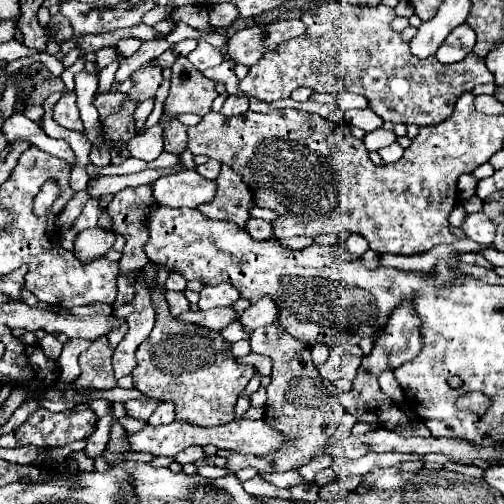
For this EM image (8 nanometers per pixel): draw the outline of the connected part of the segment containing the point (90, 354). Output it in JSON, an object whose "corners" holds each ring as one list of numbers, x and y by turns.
{"corners":[[102,336,92,342,92,346,80,354,80,368,82,374,72,386,82,386,82,388,116,388,118,380,114,378,114,368,112,368,112,348,108,346,108,338]]}

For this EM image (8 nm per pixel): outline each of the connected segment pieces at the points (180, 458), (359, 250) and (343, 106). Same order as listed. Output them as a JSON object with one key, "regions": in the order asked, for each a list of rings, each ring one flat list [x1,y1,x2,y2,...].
{"regions":[[[190,446,190,448,186,448,186,450,182,450,178,456,176,456,176,462,180,462,180,464,186,464,186,462,198,462,200,458,204,456,204,452,202,452,202,448,198,448,198,446]],[[352,234,352,236,348,238,348,250,354,252,354,254,364,254,364,252,368,250,368,242,366,242,362,236]],[[340,92,338,94,338,108,340,110,368,108,368,100,364,96,356,96,356,94,350,94,350,92]]]}

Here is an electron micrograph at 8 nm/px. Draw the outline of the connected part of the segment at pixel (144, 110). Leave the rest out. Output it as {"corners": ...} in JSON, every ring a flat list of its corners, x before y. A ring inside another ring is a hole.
{"corners":[[154,98,145,100,144,102,138,105,135,114,136,120,136,132,139,132,143,128,149,114,154,108]]}

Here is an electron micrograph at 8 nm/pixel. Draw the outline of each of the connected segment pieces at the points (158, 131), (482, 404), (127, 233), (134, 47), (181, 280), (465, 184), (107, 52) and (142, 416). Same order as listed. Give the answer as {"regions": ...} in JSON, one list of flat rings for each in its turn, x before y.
{"regions":[[[160,118,158,124,148,128,142,136,132,138,126,146,134,158,140,158,144,162,156,160,164,152,164,120]],[[468,392,468,394,462,394,456,404,458,404,460,410,470,410,470,412,482,414,482,412,488,410,490,400,488,400,488,396,480,394,480,392]],[[150,186,124,188,114,194,112,202,106,206,106,212,112,220,114,232,126,238,126,246,120,258,120,272,140,270,148,264,144,254,144,242,148,242,148,226,144,226,144,214,156,206]],[[123,38,116,45,119,51,126,57,133,55,141,46,142,42,136,38]],[[170,272,168,280,166,280,166,290,184,290,186,284,188,284,188,280,180,272]],[[464,174,458,178,458,190,460,190,460,198,470,198,476,194,476,186,478,180,472,174]],[[102,48,96,52,96,66,98,68,104,68,104,64,110,64,116,60,116,50,114,48]],[[144,398,144,400,128,400,126,402,126,414,130,418,146,422,154,414,156,406,158,406,158,400,148,400,148,398]]]}

